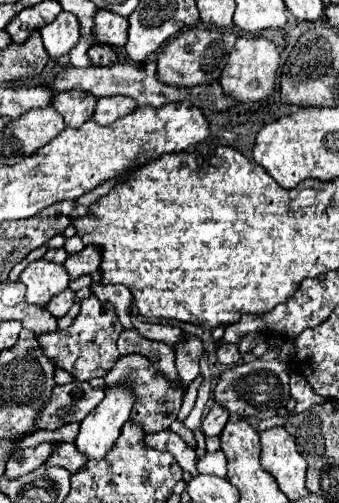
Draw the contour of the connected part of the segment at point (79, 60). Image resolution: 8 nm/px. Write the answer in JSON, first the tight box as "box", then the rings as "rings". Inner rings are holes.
{"box":[70,37,94,67],"rings":[[[82,37],[82,41],[76,45],[76,49],[72,49],[70,51],[70,63],[74,65],[74,67],[90,67],[92,63],[90,63],[90,59],[88,59],[88,55],[86,55],[86,51],[90,49],[90,45],[94,43],[94,39],[90,39],[90,43]]]}

